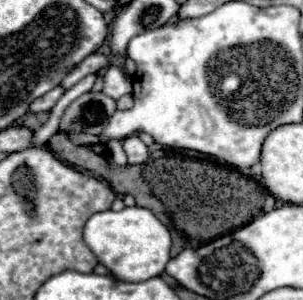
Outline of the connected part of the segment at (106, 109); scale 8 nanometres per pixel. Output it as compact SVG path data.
M85 93L75 99L63 113L59 133L91 133L99 135L115 113L115 99L103 93Z

